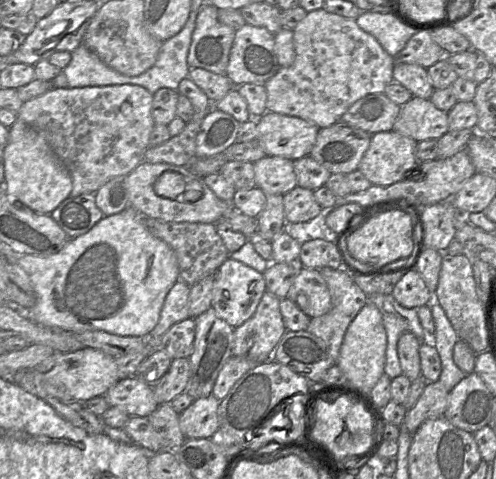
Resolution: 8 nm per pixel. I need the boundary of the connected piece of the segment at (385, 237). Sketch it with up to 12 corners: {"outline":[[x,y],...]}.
{"outline":[[411,216],[373,217],[349,237],[353,262],[382,268],[412,248]]}

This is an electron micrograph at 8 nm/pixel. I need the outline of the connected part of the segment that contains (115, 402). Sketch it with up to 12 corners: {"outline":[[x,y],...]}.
{"outline":[[130,376],[104,394],[110,407],[148,416],[159,406],[153,387]]}

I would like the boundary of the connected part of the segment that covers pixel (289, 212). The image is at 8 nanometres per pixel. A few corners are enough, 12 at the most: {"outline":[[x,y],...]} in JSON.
{"outline":[[296,186],[283,195],[285,222],[316,220],[323,209],[313,190]]}

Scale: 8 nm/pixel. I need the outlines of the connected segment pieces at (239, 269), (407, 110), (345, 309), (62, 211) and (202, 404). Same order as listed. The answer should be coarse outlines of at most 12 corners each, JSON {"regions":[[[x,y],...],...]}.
{"regions":[[[228,257],[211,308],[235,328],[255,313],[263,273]],[[413,96],[392,131],[420,142],[449,130],[448,112]],[[342,267],[320,272],[332,308],[306,330],[336,364],[346,330],[368,302]],[[95,193],[64,200],[51,217],[70,238],[105,215]],[[212,394],[179,414],[186,439],[209,438],[219,429],[220,401]]]}

